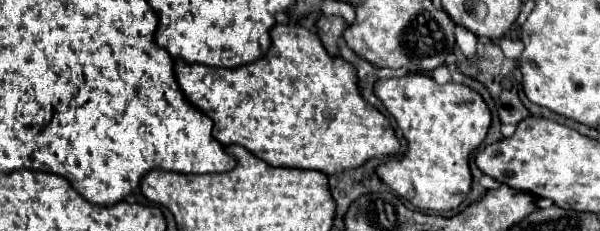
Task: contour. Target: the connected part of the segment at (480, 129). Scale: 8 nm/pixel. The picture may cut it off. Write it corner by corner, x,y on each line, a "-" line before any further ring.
427,74
377,80
375,94
393,114
409,142
403,158
391,158
377,168
379,178
415,208
433,212
459,208
473,184
469,156
481,146
491,128
491,110
483,96
463,84
437,84

